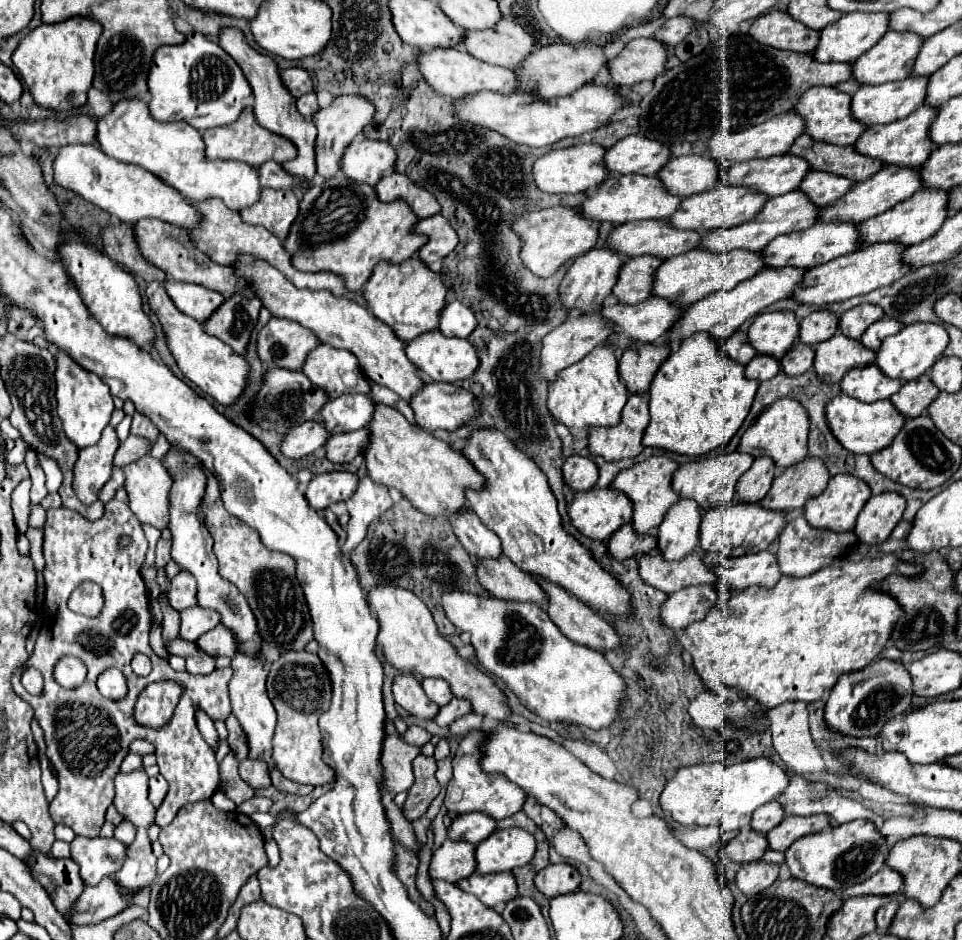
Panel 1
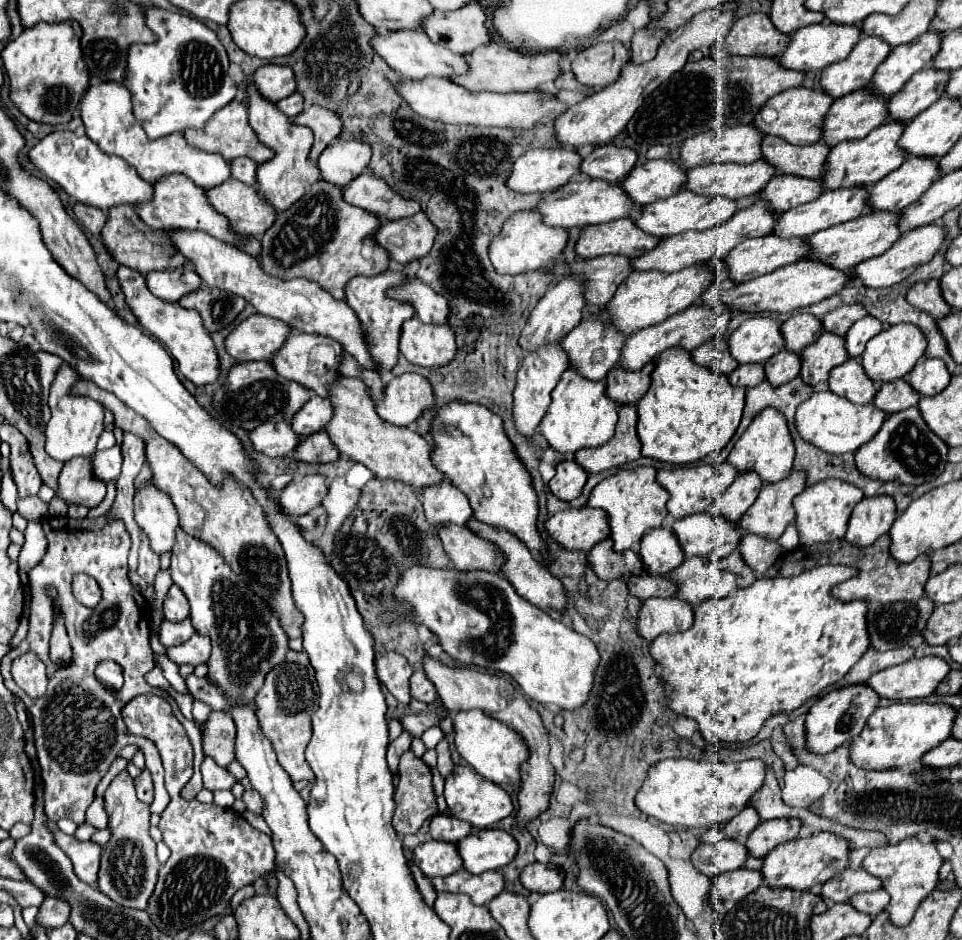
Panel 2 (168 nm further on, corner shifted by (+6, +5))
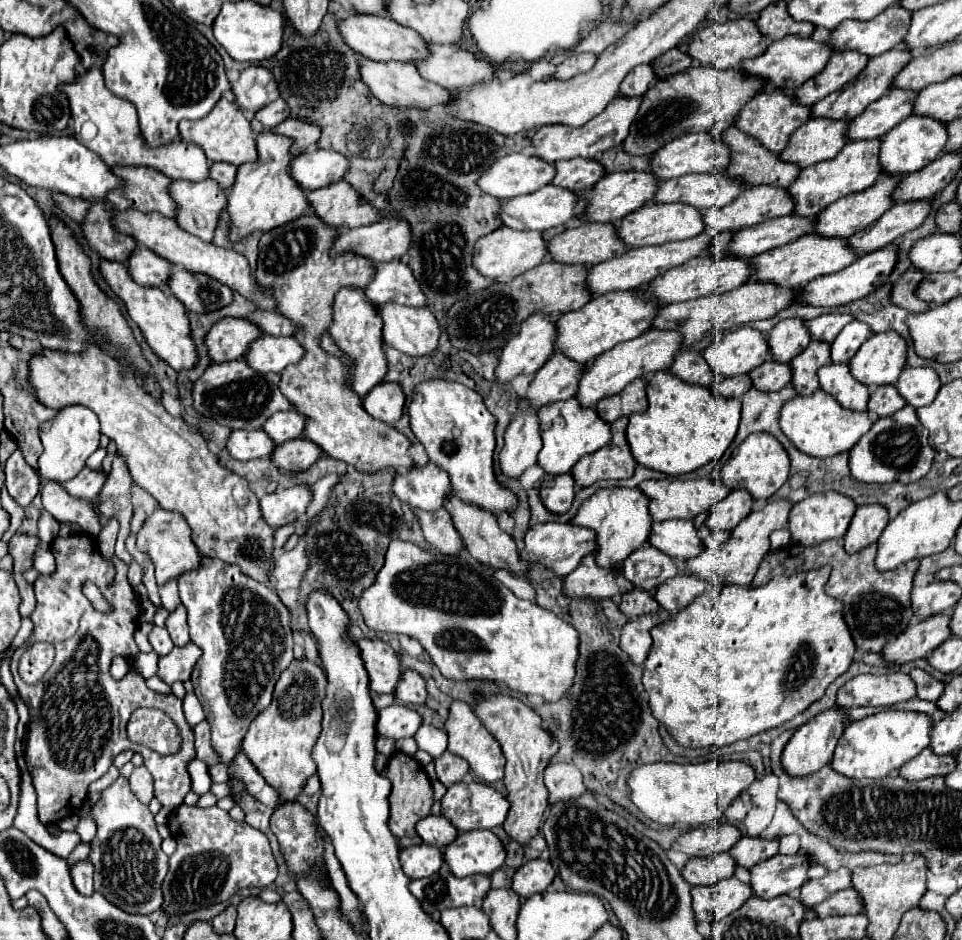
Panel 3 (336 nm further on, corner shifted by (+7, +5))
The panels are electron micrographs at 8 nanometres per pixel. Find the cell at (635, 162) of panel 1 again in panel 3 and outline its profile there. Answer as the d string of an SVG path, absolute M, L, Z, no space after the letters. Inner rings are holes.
M574 159L574 161L556 161L556 175L550 181L556 187L580 193L582 189L590 189L598 179L604 177L604 169L594 159Z

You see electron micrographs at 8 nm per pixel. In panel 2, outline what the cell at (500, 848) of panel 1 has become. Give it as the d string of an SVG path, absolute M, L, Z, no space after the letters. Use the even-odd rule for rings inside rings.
M477 829L469 837L457 843L463 867L469 873L483 873L491 869L501 869L515 859L519 845L503 829Z

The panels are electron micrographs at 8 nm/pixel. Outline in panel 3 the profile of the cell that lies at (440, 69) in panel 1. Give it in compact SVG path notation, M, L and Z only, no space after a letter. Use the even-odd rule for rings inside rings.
M378 13L378 15L350 15L346 19L338 21L338 33L344 37L346 45L360 53L362 57L374 59L374 61L416 61L424 59L428 55L426 41L412 31L410 27L402 27L396 21L392 21L388 15Z

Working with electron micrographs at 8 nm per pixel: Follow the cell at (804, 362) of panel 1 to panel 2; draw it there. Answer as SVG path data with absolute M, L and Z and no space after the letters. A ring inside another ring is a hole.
M783 349L783 351L775 353L775 357L771 357L763 367L767 373L767 381L777 387L777 385L783 385L783 383L787 383L799 375L801 357L793 351Z

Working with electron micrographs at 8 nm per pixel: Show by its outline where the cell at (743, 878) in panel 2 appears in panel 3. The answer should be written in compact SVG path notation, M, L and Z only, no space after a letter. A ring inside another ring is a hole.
M730 877L718 881L716 885L692 887L692 909L698 923L714 923L738 911L750 897L750 885L744 885L736 877Z

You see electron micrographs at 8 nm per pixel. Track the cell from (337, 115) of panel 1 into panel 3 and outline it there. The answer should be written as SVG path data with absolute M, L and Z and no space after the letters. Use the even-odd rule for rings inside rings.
M292 117L282 121L280 125L276 125L270 131L292 139L292 147L290 147L292 155L304 153L306 147L314 145L320 139L320 129L316 125L306 125L306 121L298 121L298 119L292 119Z

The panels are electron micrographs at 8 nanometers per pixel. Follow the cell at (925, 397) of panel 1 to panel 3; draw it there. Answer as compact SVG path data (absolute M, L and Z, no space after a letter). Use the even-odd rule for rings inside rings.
M882 385L882 387L876 387L876 391L870 395L868 411L878 417L890 417L896 411L900 411L904 405L906 401L902 401L894 385Z

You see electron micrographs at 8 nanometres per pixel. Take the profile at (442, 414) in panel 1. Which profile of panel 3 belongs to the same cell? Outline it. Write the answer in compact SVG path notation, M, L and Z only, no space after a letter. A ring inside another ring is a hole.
M378 383L364 399L362 407L378 421L394 425L402 417L404 393L396 383Z

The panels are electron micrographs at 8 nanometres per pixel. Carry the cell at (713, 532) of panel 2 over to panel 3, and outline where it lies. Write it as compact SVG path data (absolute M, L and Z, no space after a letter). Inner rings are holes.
M684 519L652 523L648 543L672 559L692 559L702 551L696 527Z

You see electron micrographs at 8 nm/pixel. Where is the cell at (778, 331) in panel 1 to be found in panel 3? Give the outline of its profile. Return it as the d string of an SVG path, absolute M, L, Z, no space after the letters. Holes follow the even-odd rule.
M738 327L722 337L720 343L710 343L702 357L716 377L748 375L752 369L770 359L770 349L764 335L752 327Z

